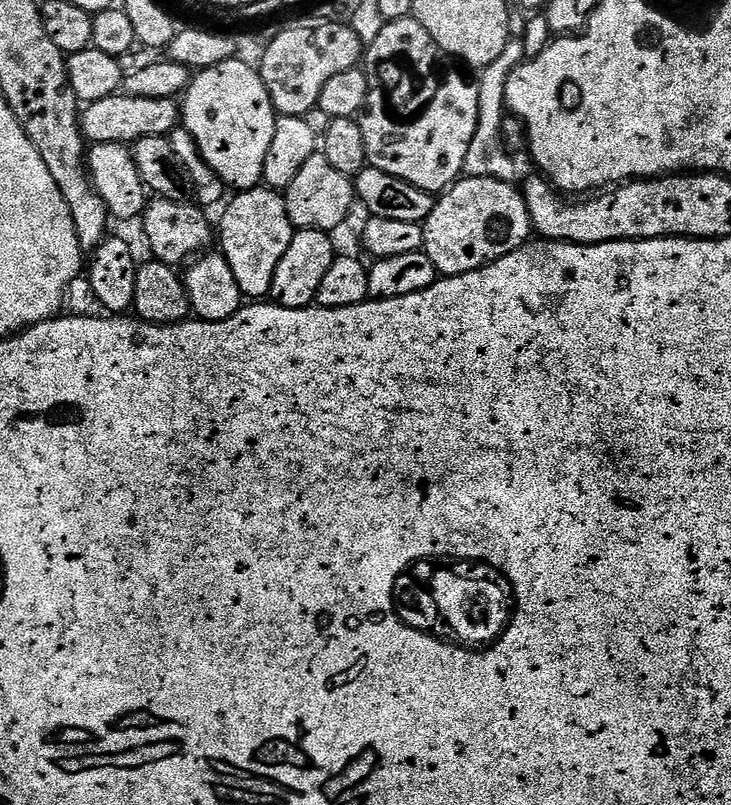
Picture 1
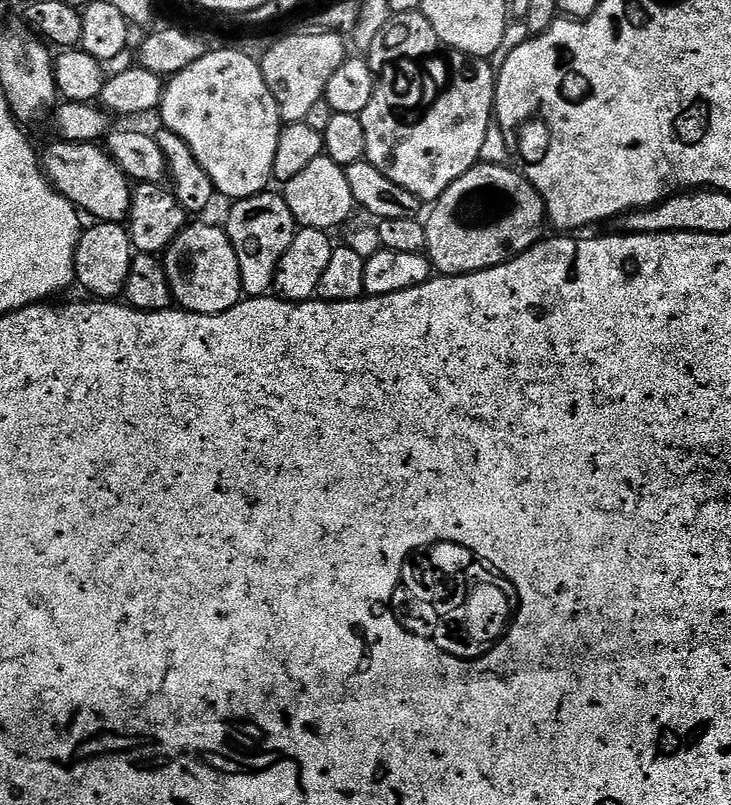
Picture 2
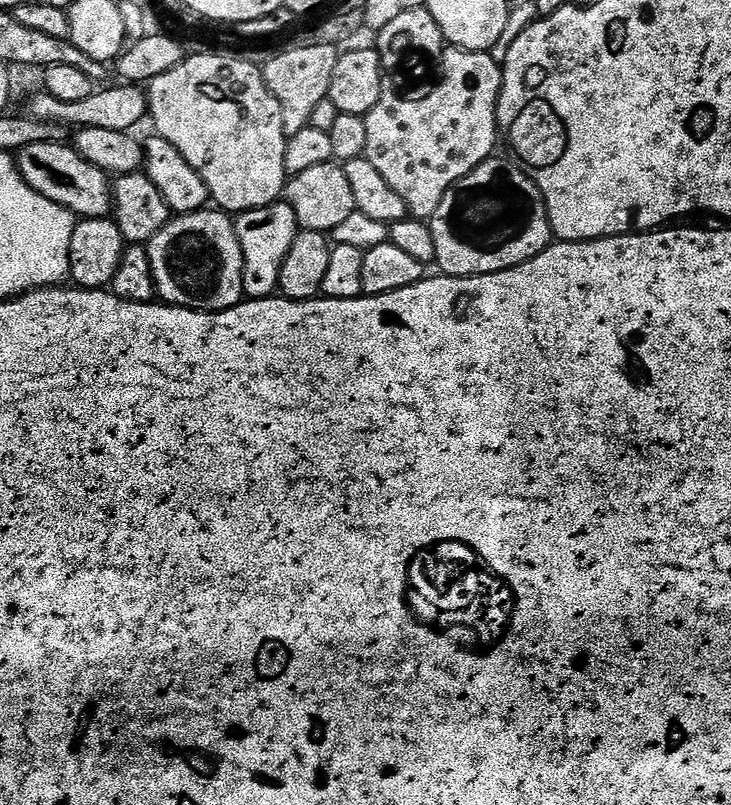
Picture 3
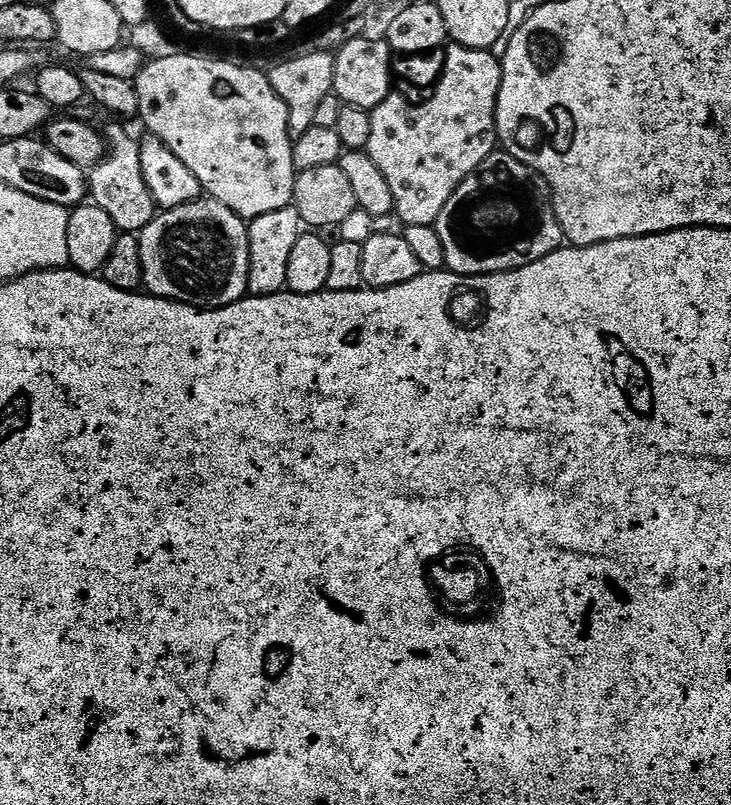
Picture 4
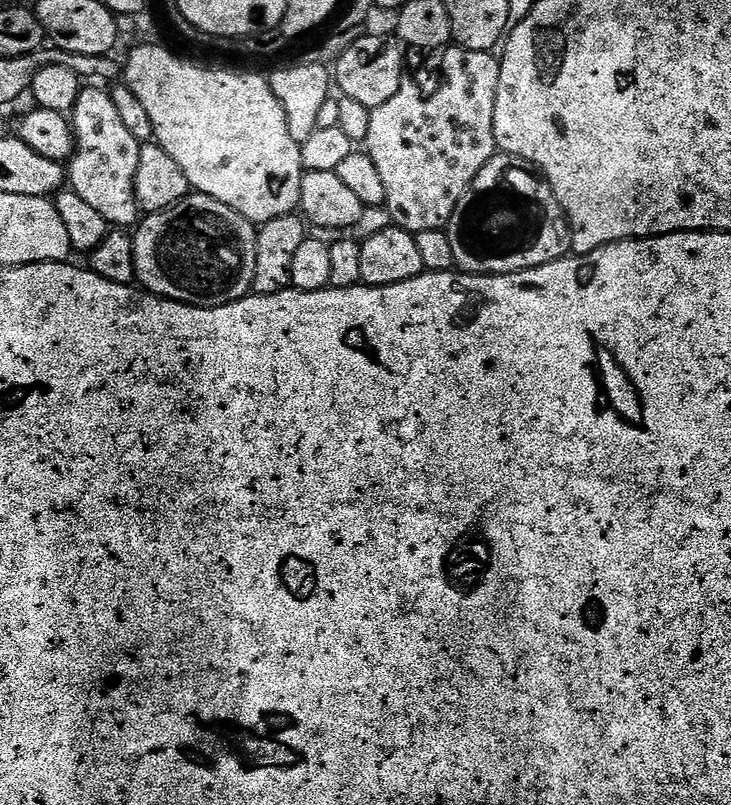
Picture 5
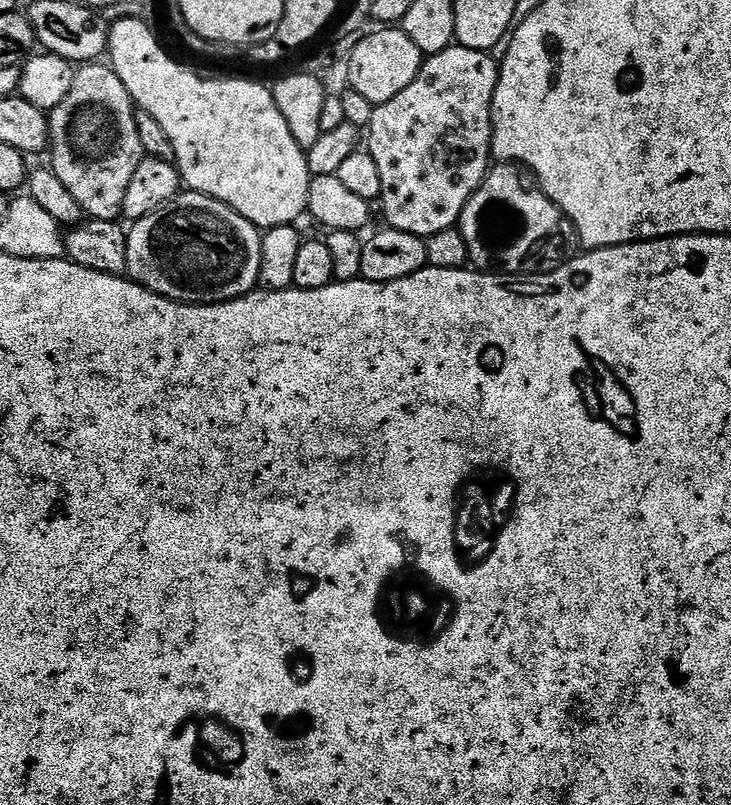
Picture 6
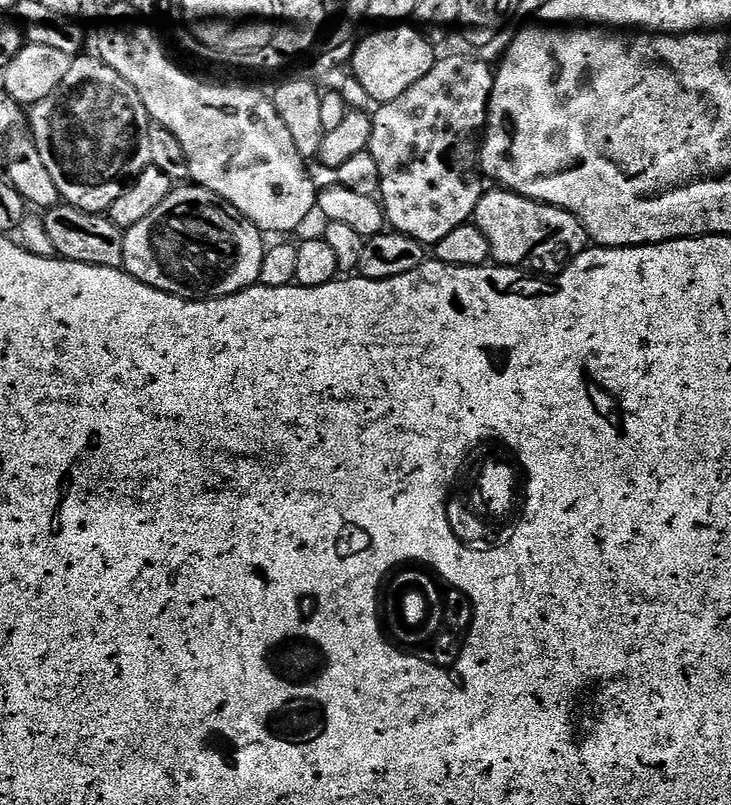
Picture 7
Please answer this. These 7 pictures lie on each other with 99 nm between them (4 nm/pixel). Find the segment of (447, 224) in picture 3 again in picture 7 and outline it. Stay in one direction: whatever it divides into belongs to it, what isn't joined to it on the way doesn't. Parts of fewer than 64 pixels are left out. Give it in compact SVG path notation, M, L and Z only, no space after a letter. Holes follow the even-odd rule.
M492 186L481 195L474 222L482 234L486 234L486 242L490 242L492 260L497 265L505 268L520 268L524 263L536 264L541 260L548 264L553 260L556 266L563 266L578 254L582 254L589 247L588 232L582 226L582 222L574 214L570 214L564 208L556 208L553 204L543 204L537 200L531 200L520 196L516 192L509 192L507 188Z

